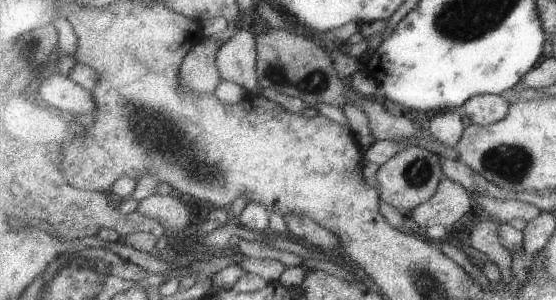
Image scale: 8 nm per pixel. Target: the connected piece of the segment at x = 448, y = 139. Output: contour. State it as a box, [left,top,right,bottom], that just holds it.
[429,108,466,149]

